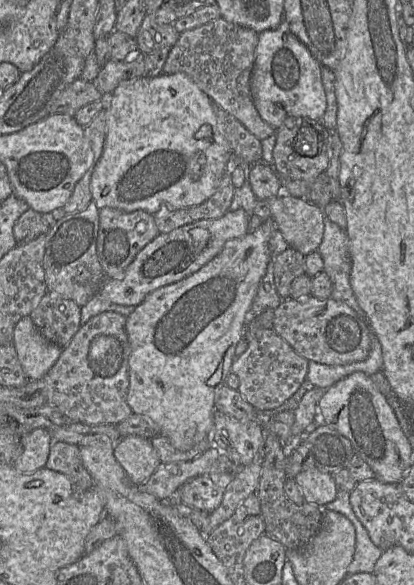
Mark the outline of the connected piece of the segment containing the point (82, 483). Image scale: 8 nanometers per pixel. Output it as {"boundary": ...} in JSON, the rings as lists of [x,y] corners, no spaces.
{"boundary":[[[53,441],[45,467],[67,476],[78,491],[94,487],[90,474],[83,466],[80,447],[77,445]]]}

